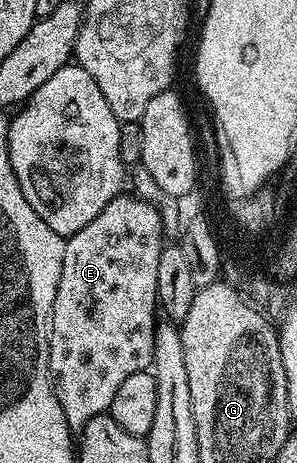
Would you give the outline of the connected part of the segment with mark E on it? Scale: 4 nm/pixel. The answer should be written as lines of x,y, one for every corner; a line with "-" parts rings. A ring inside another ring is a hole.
119,193
80,232
66,238
60,284
56,288
54,312
50,315
50,373
54,393
60,400
64,420
71,431
82,432
93,418
109,411
112,400
124,384
126,358
149,359
154,353
154,306
156,310
156,264
164,245
162,218
154,206

